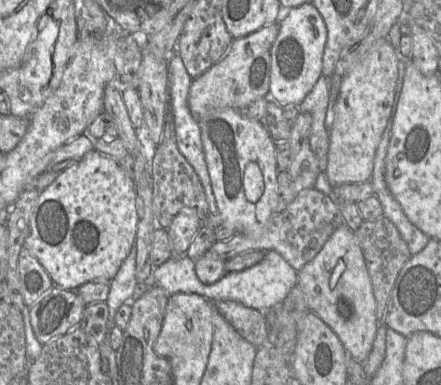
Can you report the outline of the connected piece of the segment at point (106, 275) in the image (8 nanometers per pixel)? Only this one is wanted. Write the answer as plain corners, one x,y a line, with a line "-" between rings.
96,149
63,169
56,179
40,192
30,217
24,245
51,277
54,285
76,290
90,281
110,282
135,243
138,215
133,180
112,158

